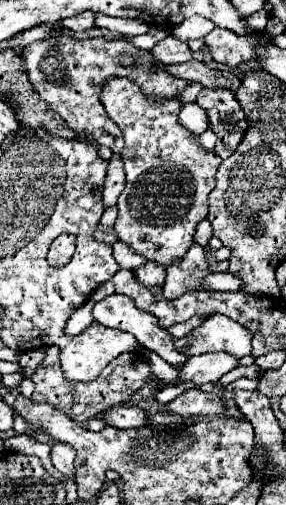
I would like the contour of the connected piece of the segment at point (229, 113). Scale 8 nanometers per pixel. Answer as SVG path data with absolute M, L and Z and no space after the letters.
M202 89L196 97L196 103L206 111L210 129L218 137L216 153L222 159L230 157L248 129L240 101L228 89Z

